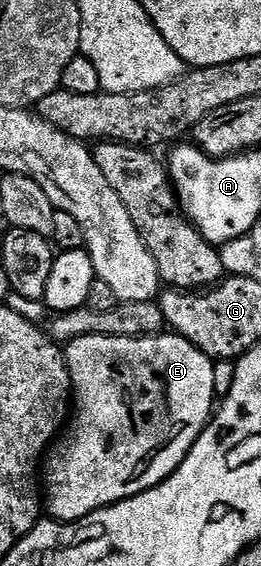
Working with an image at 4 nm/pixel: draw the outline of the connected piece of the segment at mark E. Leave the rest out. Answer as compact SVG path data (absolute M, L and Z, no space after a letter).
M174 332L153 334L150 338L110 338L96 334L81 336L77 340L66 343L65 357L71 373L74 413L70 415L65 429L58 435L57 440L51 443L45 455L45 461L41 466L41 490L45 495L46 513L48 510L51 513L48 515L54 521L79 522L94 510L100 510L106 506L116 506L118 502L124 502L126 498L135 498L141 492L152 490L154 486L160 486L183 463L185 456L201 436L203 427L213 417L213 407L217 402L217 395L214 392L215 362L202 354L196 346L189 344L189 340L185 340L180 334Z

